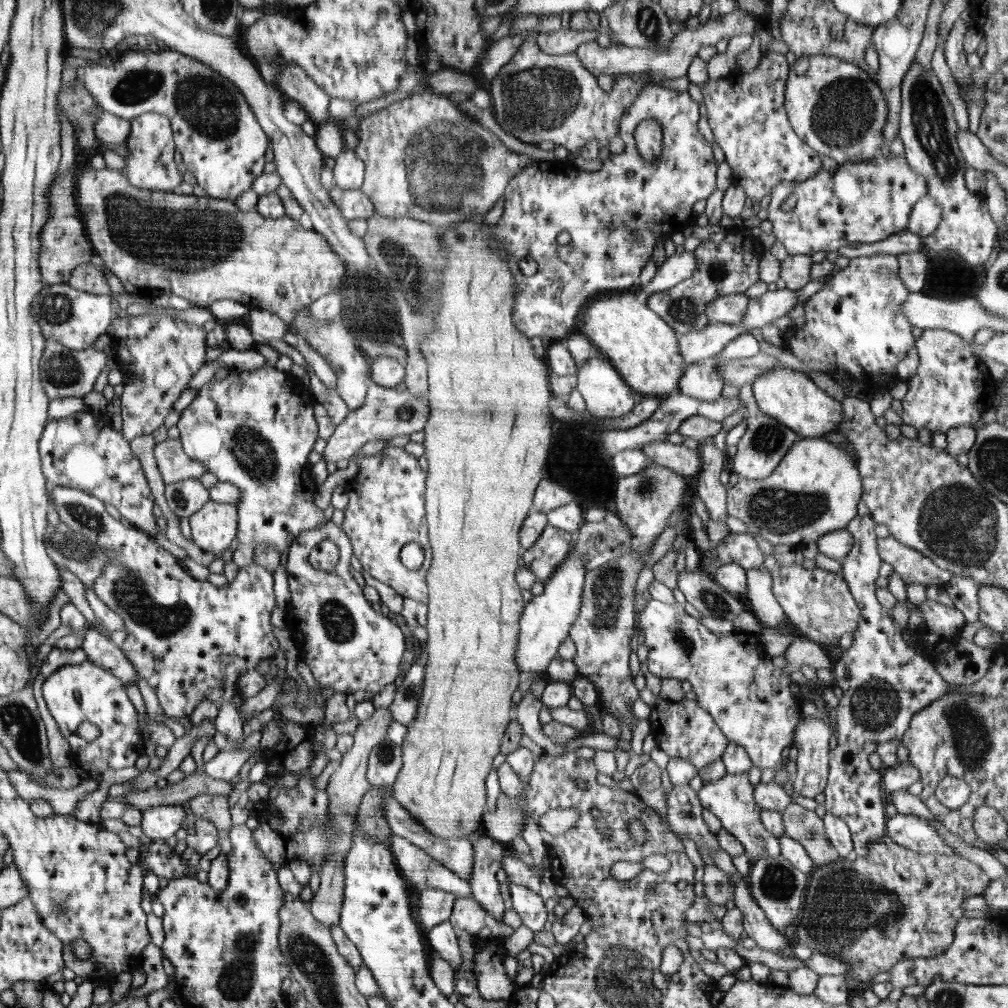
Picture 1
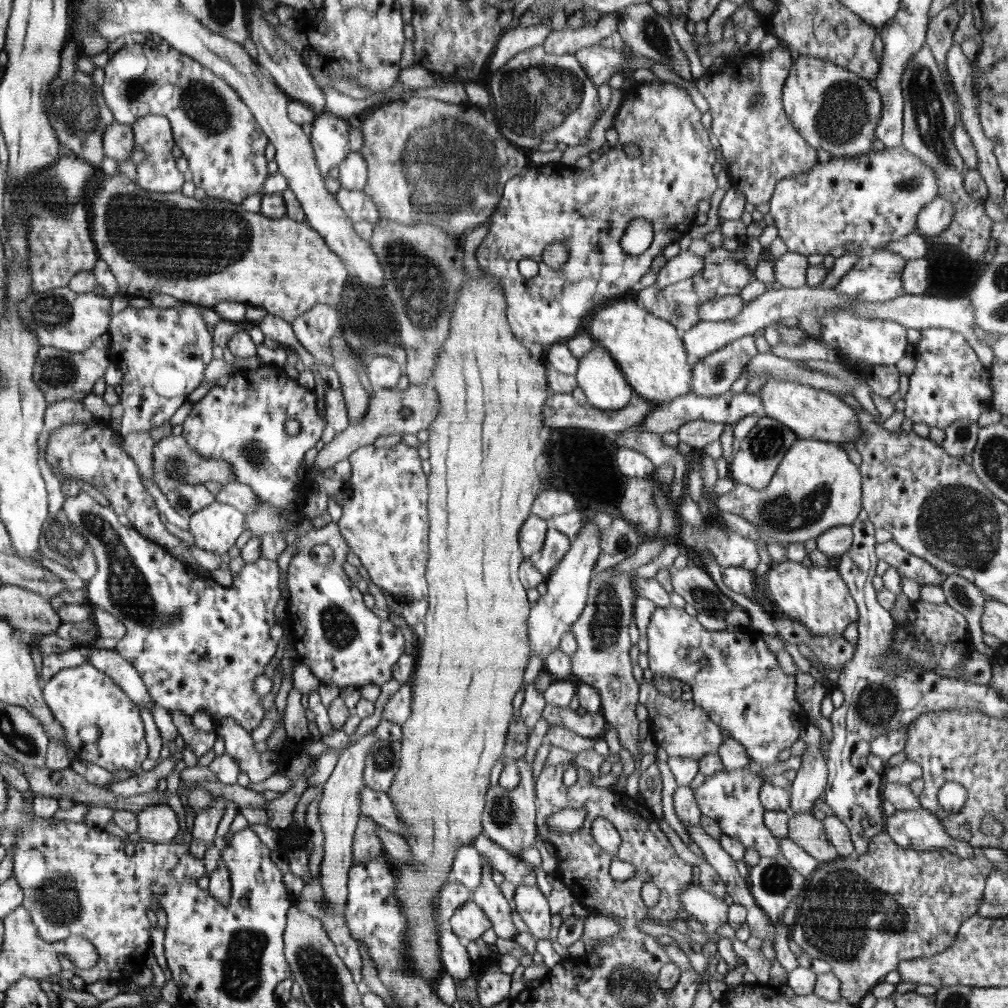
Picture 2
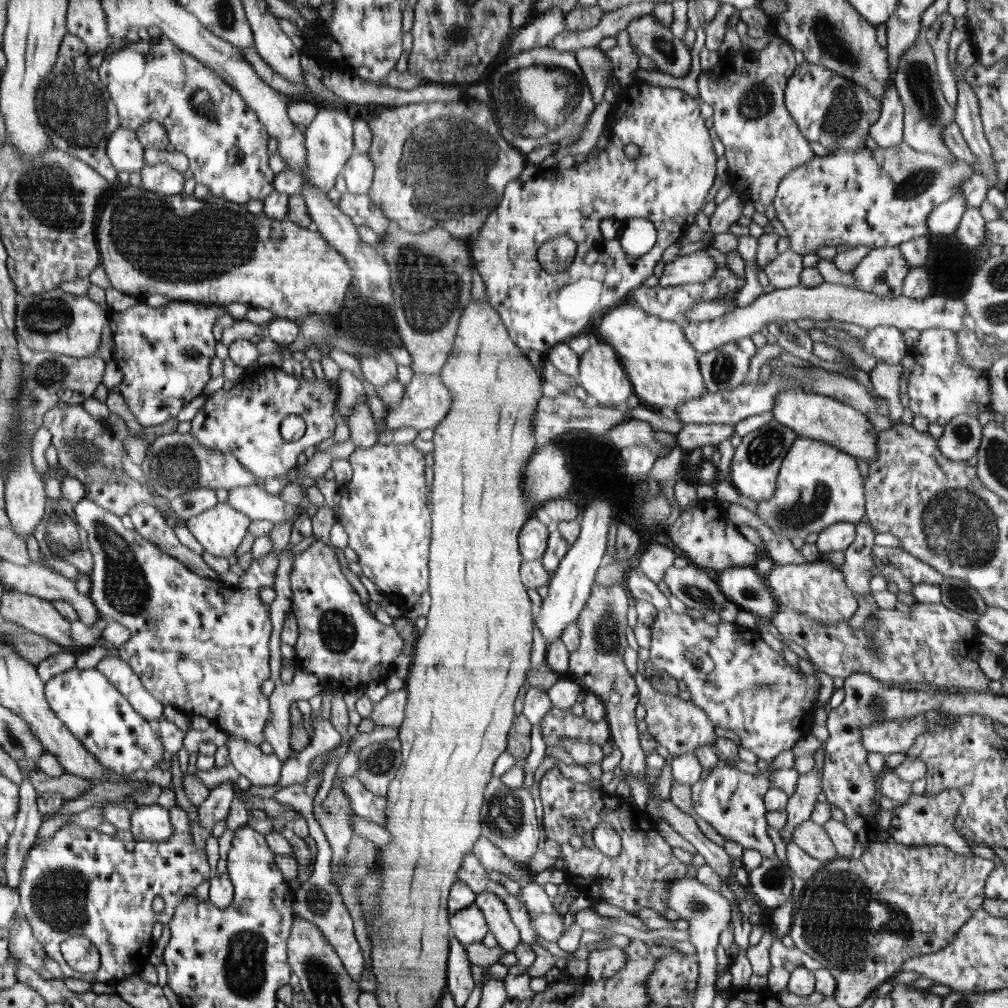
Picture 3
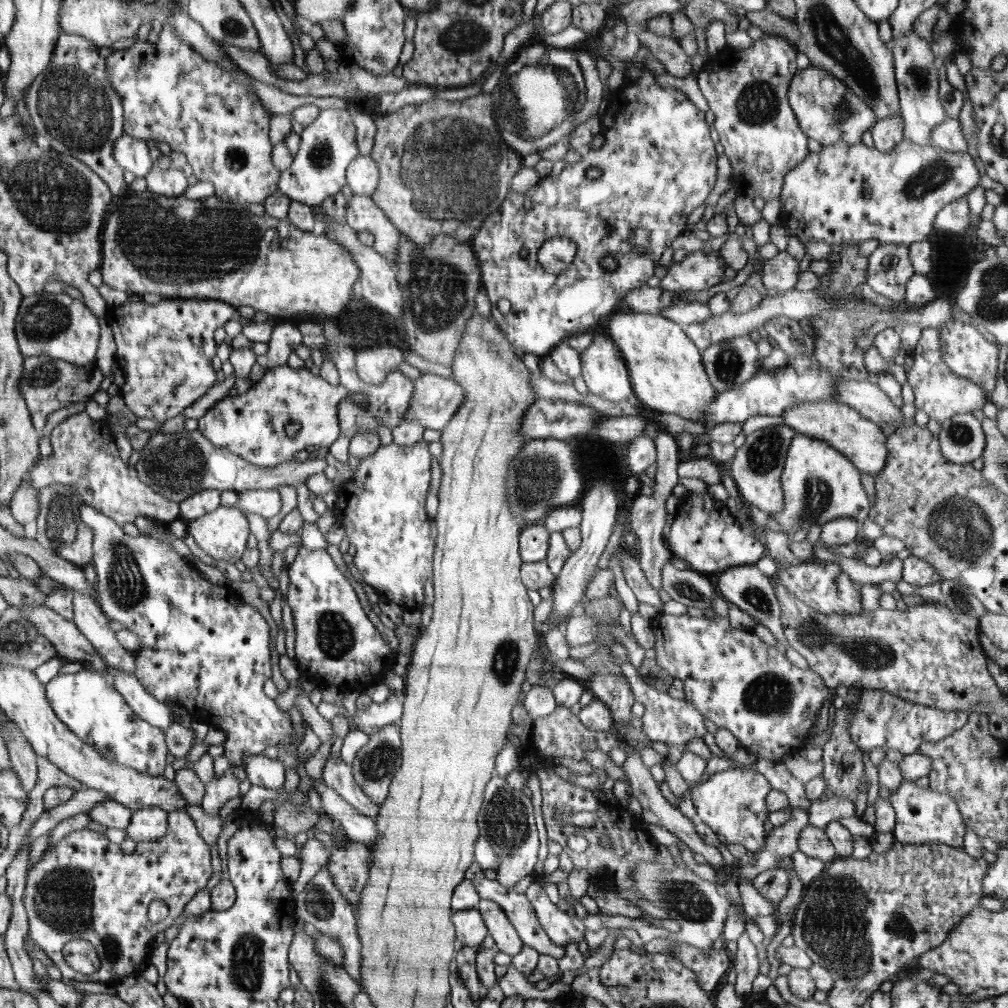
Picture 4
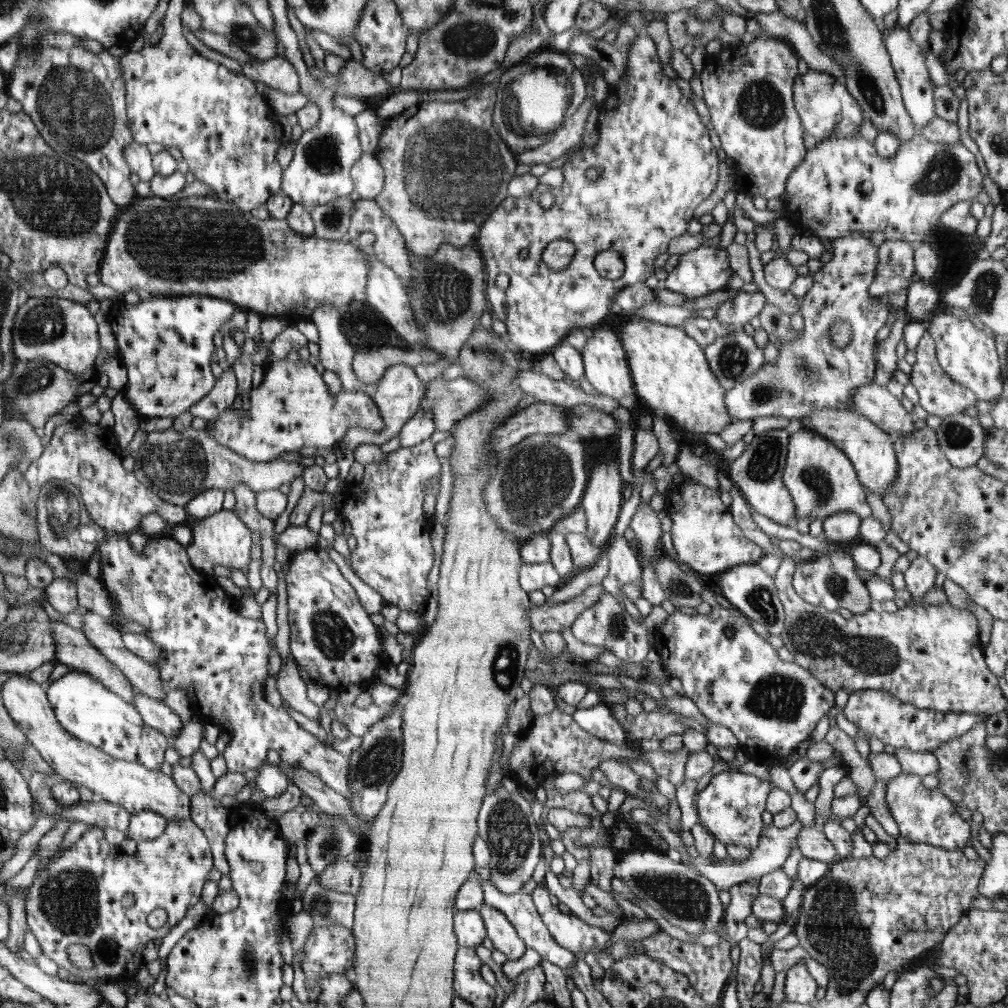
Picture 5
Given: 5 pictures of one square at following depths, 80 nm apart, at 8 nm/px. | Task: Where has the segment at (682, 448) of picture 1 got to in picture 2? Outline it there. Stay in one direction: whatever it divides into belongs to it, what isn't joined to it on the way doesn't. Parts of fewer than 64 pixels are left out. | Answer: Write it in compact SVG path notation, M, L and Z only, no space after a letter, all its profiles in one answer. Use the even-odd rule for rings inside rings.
M641 423L635 424L629 430L616 433L616 444L618 448L630 448L636 450L658 468L664 464L670 464L674 467L674 480L669 490L669 501L675 510L678 508L678 500L683 494L683 480L689 473L689 463L692 458L692 452L682 456L678 448L666 446L662 442L661 435L643 430Z

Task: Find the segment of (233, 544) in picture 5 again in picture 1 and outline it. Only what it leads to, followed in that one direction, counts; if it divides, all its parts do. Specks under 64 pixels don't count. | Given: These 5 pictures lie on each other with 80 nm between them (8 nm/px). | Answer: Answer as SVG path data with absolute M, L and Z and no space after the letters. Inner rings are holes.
M210 499L189 520L194 544L213 553L222 553L239 535L239 511L236 505Z

